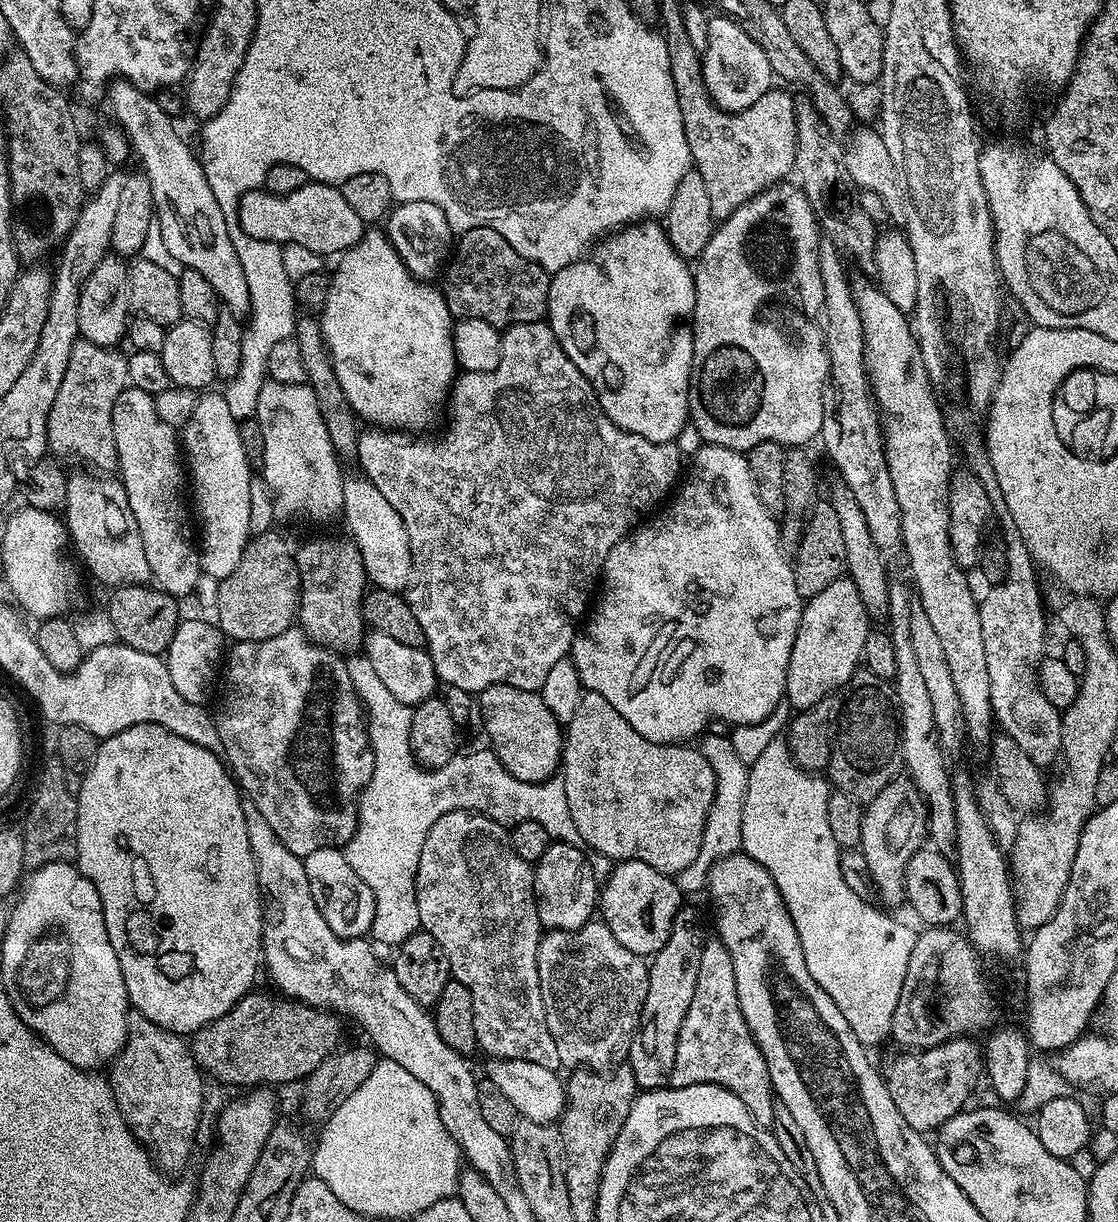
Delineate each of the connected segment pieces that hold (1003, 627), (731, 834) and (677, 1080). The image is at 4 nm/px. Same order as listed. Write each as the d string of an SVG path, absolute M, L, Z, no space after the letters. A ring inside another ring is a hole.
M1021 552L1018 556L1009 555L1008 564L1007 577L1001 583L989 587L986 590L988 592L978 602L986 668L990 679L992 715L997 727L1018 742L1035 766L1046 770L1046 767L1055 761L1057 763L1062 754L1061 718L1063 716L1063 713L1039 689L1038 667L1045 655L1046 616L1031 556L1026 552Z
M709 734L701 739L698 746L715 776L714 802L711 803L705 826L708 841L706 849L700 852L698 858L694 858L694 862L685 870L678 872L674 878L681 893L687 895L698 891L701 893L707 887L709 870L714 861L735 855L741 849L742 814L745 808L746 790L749 788L749 765L737 755L727 735Z
M719 938L705 939L702 962L698 962L698 982L694 982L694 999L690 1002L690 1010L686 1010L686 1018L682 1018L682 1030L678 1030L678 1050L674 1054L668 1084L673 1088L716 1084L730 1090L742 1098L742 1106L746 1106L759 1128L771 1129L778 1101L772 1090L770 1070L766 1066L766 1058L762 1058L762 1050L746 1026L746 1018L742 1018L742 1006L738 1006L738 990L734 982L734 962L730 962L730 954Z

